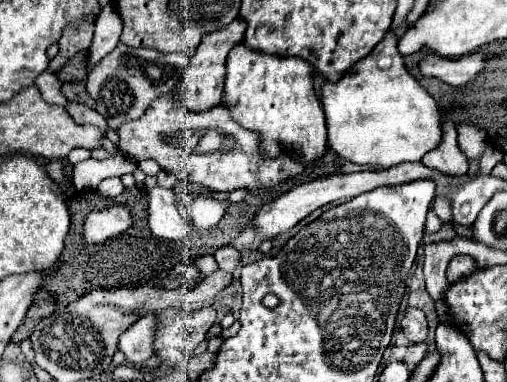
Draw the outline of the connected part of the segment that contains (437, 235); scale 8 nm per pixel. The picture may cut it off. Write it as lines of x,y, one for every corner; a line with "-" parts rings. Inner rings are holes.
443,224
437,232
433,232
433,234
425,234
423,242
425,242
425,244
431,244
431,242
439,242
439,240
451,240
453,236
455,236
455,228
453,228
453,224

